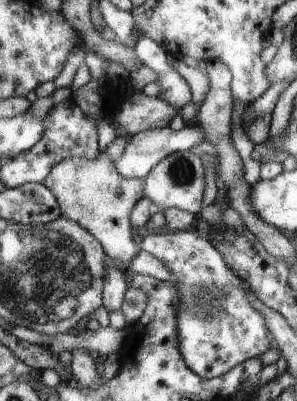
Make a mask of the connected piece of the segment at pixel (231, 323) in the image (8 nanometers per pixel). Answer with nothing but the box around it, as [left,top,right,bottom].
[140,230,271,379]

